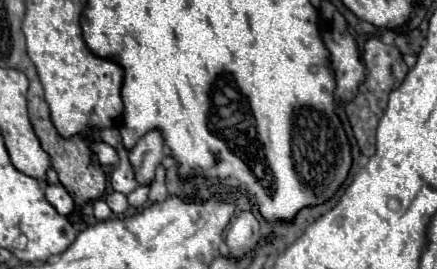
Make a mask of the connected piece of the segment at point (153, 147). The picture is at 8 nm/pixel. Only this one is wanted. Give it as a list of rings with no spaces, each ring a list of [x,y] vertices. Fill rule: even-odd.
[[[152,130],[146,136],[142,136],[138,140],[138,144],[130,150],[128,160],[132,164],[138,184],[150,186],[154,182],[156,168],[160,166],[160,162],[164,158],[162,150],[164,150],[164,140],[158,130]]]

